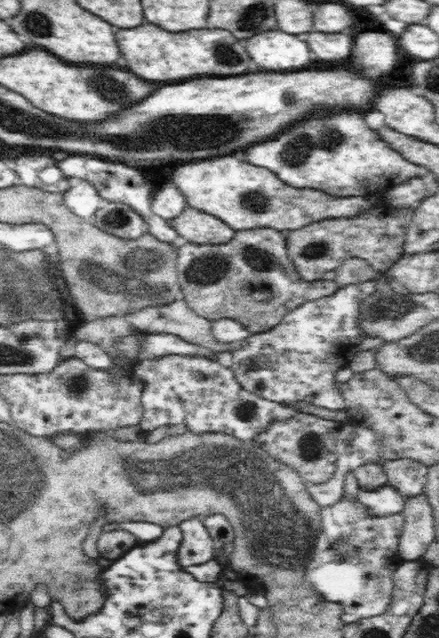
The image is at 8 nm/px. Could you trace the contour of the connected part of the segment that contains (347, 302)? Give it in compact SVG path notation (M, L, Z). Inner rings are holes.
M390 267L379 274L365 283L341 287L328 297L307 301L288 312L272 329L249 335L233 351L233 362L229 367L240 385L284 406L300 407L298 403L301 403L307 409L347 409L346 396L340 391L341 381L336 379L336 373L359 353L372 352L386 344L382 337L374 337L360 327L364 301L380 293L378 285L389 284L395 279Z

